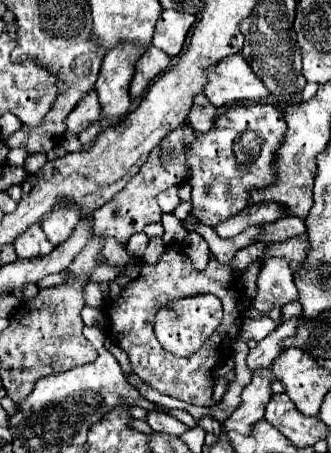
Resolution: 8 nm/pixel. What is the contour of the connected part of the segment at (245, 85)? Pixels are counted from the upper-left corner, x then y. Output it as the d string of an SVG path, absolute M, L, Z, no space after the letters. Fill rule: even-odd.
M241 53L209 67L205 75L207 83L203 87L203 95L213 107L223 107L235 101L261 101L267 97L267 89L259 83L259 79L255 79L255 73L247 67Z

